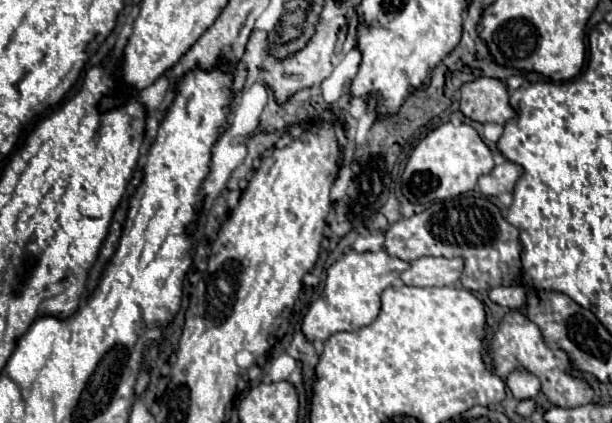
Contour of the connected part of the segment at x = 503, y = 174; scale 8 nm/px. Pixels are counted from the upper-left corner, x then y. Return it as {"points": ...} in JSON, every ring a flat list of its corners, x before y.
{"points":[[503,162,501,166,495,166,489,174,481,176,479,180,479,190,485,196,493,196,497,198,499,194,505,192,513,192,513,186,517,182,517,178,521,176,521,168,513,162]]}

